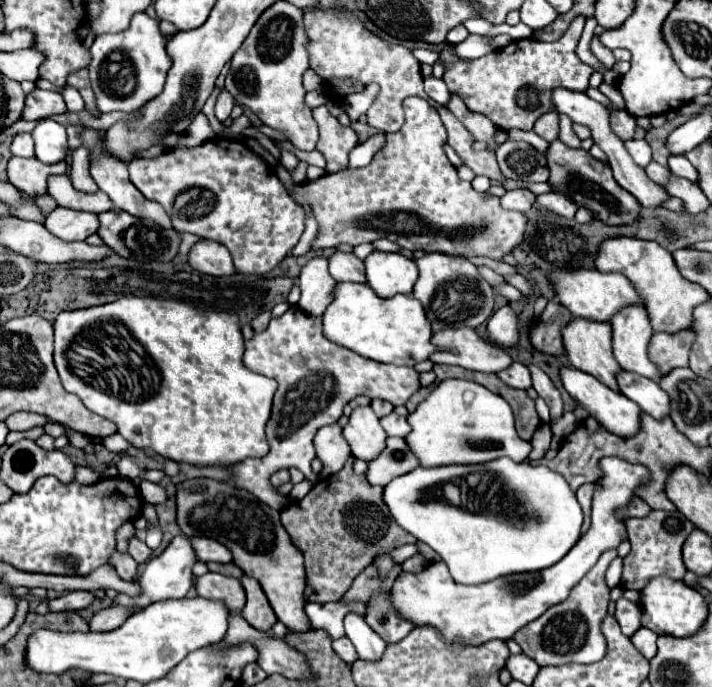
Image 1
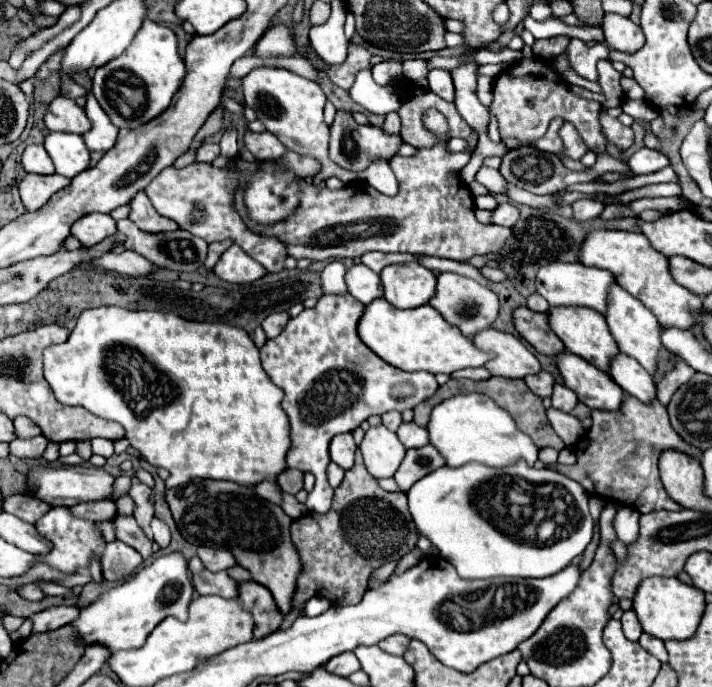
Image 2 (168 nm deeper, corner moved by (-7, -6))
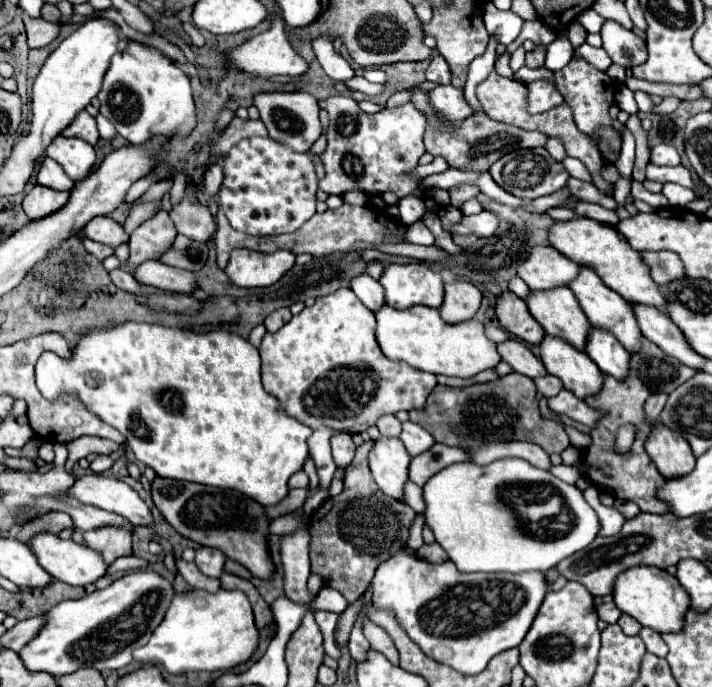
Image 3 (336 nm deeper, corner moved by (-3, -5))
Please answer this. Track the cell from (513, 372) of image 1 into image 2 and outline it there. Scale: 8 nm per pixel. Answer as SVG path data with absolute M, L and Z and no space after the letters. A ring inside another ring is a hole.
M544 370L538 372L538 374L534 374L534 376L526 376L524 382L540 398L550 396L552 394L552 388L554 388L554 378L548 372L544 372Z

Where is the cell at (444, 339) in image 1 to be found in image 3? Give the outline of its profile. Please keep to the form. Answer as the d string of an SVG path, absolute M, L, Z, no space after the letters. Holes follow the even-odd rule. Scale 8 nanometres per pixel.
M506 339L506 341L498 343L498 353L500 353L502 361L506 361L520 375L526 375L532 379L546 375L542 361L518 339Z

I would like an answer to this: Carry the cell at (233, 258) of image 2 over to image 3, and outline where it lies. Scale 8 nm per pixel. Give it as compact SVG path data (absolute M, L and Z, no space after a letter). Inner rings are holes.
M234 249L224 273L238 287L268 287L294 265L294 259L290 251L264 255L250 249Z

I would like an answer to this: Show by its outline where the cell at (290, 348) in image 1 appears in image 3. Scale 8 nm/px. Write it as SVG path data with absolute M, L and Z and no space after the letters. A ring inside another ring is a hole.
M342 287L330 295L318 297L312 307L304 307L298 315L294 315L278 333L266 333L260 345L262 357L262 385L264 389L278 399L280 409L298 419L300 423L312 429L308 439L310 459L316 465L320 483L318 489L306 497L304 513L310 515L330 497L330 481L336 473L336 465L330 455L330 437L338 431L346 433L362 433L370 425L378 421L378 417L386 413L398 413L400 409L412 411L422 409L430 391L436 387L436 375L414 369L406 363L390 361L382 355L376 339L374 339L374 313L368 307L362 307L360 299L348 289Z

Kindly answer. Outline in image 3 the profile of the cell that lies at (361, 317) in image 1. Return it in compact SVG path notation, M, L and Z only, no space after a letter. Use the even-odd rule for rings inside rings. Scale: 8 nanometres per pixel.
M384 305L374 315L376 341L382 353L392 361L402 361L414 369L422 369L434 375L452 377L472 377L484 369L492 369L500 361L496 343L486 337L484 327L474 319L458 325L448 325L442 321L438 309L424 305L414 305L404 311Z

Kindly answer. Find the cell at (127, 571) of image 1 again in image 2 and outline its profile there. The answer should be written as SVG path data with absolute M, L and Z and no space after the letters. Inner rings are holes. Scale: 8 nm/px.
M114 540L108 542L108 546L102 550L100 564L102 576L106 580L124 580L142 564L142 556L128 544Z

